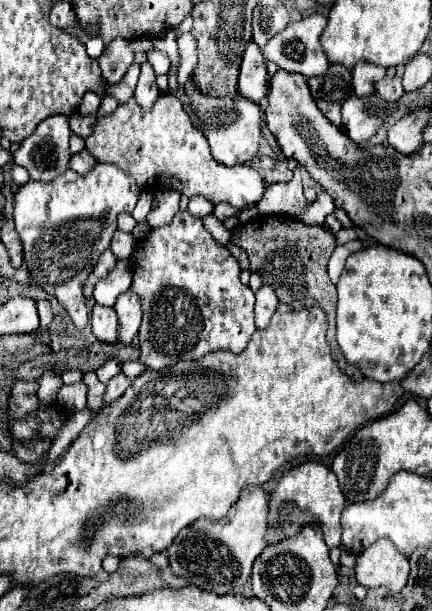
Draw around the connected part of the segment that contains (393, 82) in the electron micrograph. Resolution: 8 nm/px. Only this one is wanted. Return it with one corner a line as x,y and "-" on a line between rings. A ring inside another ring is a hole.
384,77
382,81
376,83
376,95
380,95
386,101
398,101
404,95
402,79
396,77

